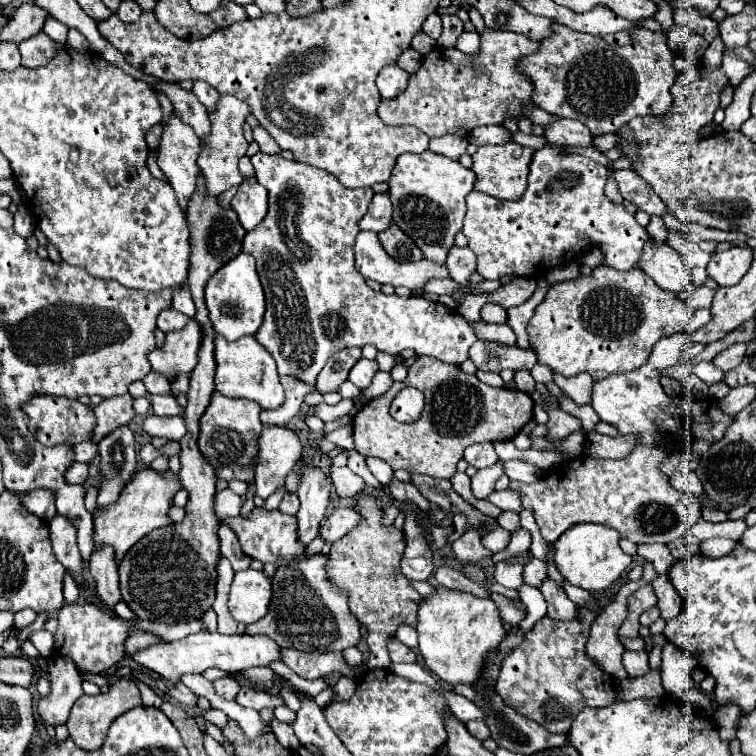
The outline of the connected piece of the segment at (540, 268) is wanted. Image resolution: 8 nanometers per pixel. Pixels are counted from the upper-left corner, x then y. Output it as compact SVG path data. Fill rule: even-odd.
M543 147L537 149L533 155L533 161L529 165L529 185L521 199L501 201L485 193L471 191L467 195L467 215L463 233L469 239L469 247L477 255L477 273L485 279L501 279L505 275L537 279L539 275L543 275L543 271L549 271L565 261L575 259L575 255L589 245L595 245L603 251L603 263L607 267L613 267L617 271L633 269L641 257L647 231L635 221L633 215L625 211L623 205L615 205L605 197L603 187L607 175L609 171L603 165L583 155L565 153L557 147Z

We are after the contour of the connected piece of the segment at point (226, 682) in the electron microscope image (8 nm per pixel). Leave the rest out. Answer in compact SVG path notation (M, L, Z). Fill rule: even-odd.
M225 677L225 679L217 679L217 681L213 681L213 687L215 687L217 695L223 697L223 699L235 699L237 693L239 693L239 689L241 689L231 677Z

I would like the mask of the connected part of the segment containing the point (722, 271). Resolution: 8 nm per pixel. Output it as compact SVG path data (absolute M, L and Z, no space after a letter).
M731 247L723 253L717 253L711 257L707 275L717 281L721 287L731 287L741 281L741 277L747 273L753 261L753 249L751 247Z

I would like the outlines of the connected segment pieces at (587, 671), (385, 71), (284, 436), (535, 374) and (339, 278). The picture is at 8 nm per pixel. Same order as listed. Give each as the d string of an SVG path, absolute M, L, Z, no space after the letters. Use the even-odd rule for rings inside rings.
M579 607L581 619L553 621L543 617L525 635L523 643L515 647L503 661L495 691L503 703L513 707L519 715L533 719L551 733L569 733L573 719L585 707L607 707L615 701L615 689L611 675L601 671L585 655L585 643L589 639L589 627L595 621L595 613Z
M397 65L383 67L377 75L377 87L383 99L393 99L401 95L407 89L407 83L409 83L409 73Z
M267 427L259 437L259 463L255 469L255 491L261 499L285 485L287 473L301 459L301 441L283 427Z
M536 363L530 373L537 383L547 384L553 381L553 373L545 365Z
M257 153L251 161L257 181L269 191L269 211L265 219L245 235L243 251L255 257L257 275L267 299L267 311L263 325L257 331L257 341L277 361L279 375L291 375L315 385L317 375L331 355L341 349L365 347L369 343L375 345L377 351L389 355L399 355L405 349L413 349L417 355L429 355L451 365L459 365L467 359L467 351L477 337L457 311L447 311L445 305L427 301L419 295L397 297L373 291L355 269L353 243L359 233L357 223L371 203L371 189L347 189L335 175L299 161L287 161L281 155Z

